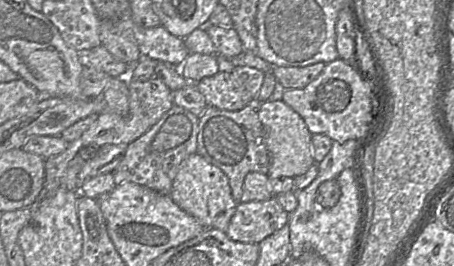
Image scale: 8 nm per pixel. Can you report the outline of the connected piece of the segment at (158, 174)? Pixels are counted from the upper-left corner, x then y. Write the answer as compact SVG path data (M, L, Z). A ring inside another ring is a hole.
M173 104L150 130L128 144L122 161L113 171L115 184L133 182L170 195L180 165L188 156L197 153L199 120L199 116Z

